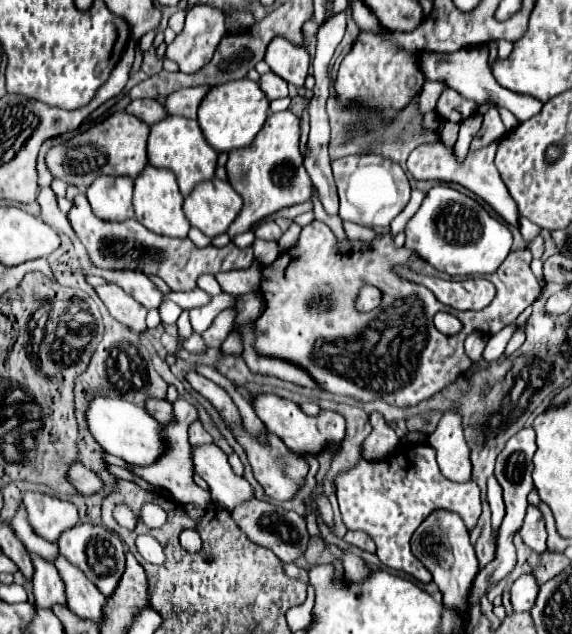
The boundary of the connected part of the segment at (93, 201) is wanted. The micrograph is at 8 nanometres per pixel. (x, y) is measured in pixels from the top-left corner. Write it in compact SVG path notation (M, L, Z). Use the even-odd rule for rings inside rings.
M101 175L87 189L87 199L93 213L105 221L125 221L131 219L133 205L133 179L131 177L113 177Z

